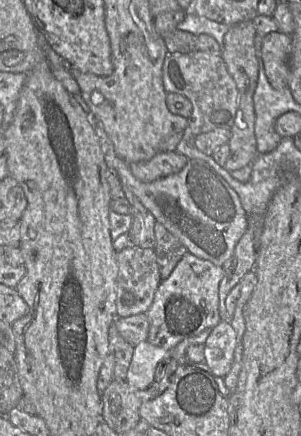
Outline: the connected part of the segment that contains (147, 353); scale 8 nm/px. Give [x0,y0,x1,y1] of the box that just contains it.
[126,340,171,390]

